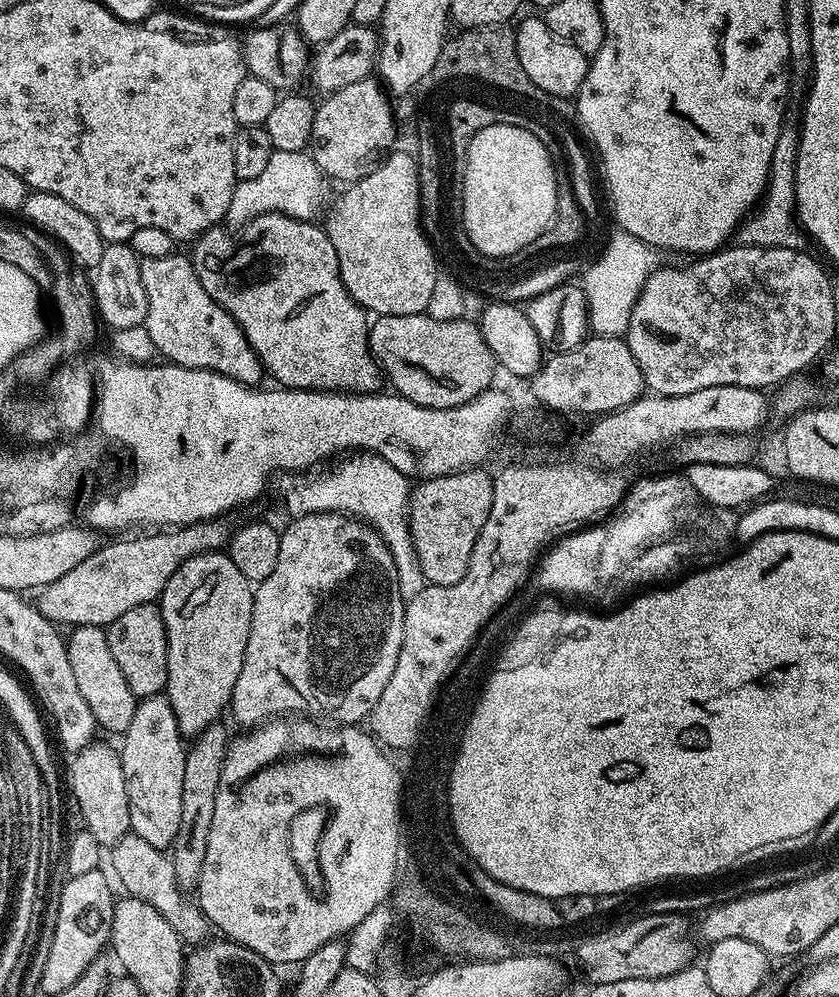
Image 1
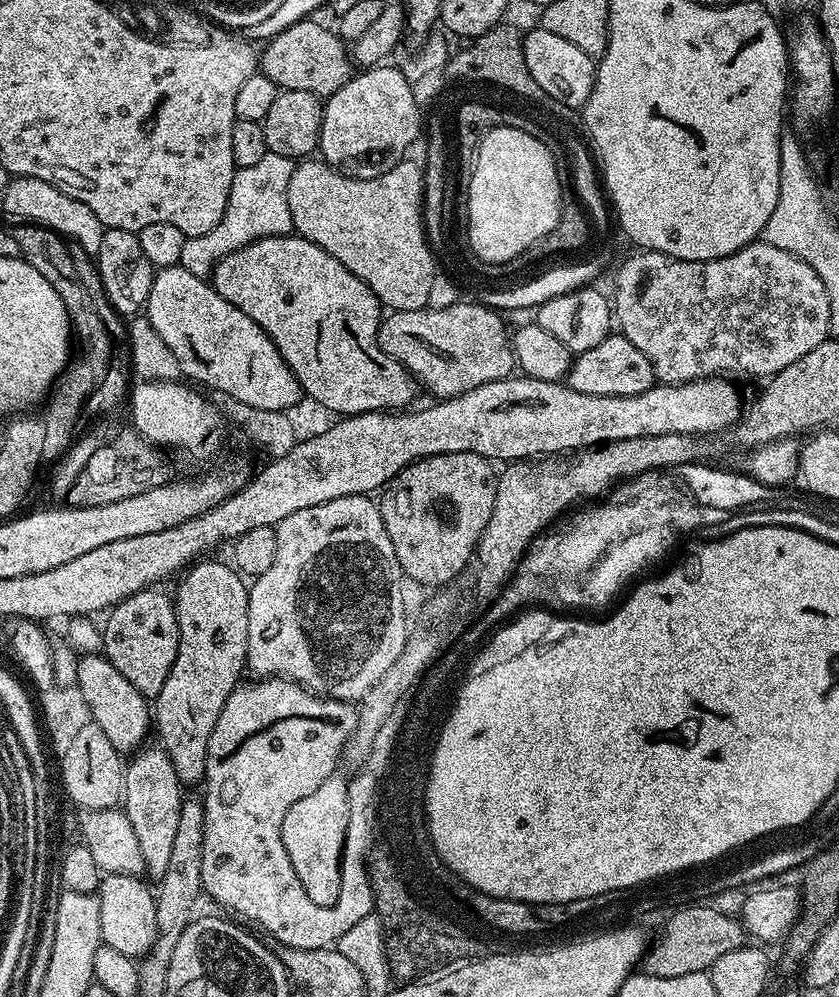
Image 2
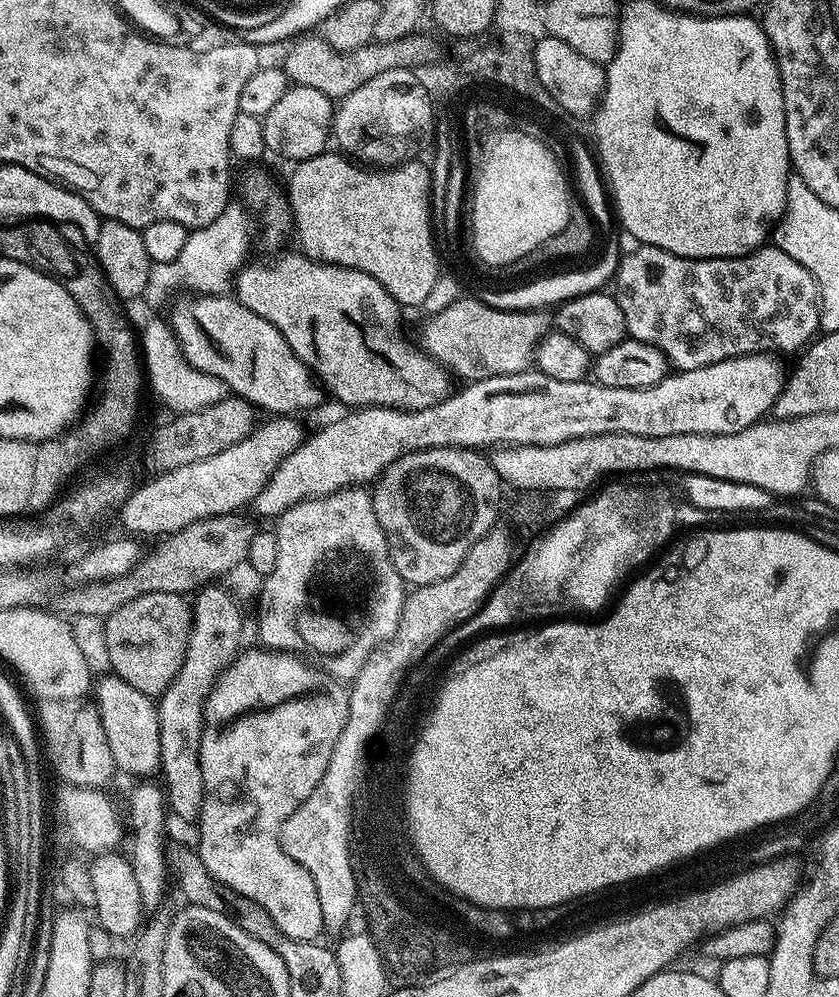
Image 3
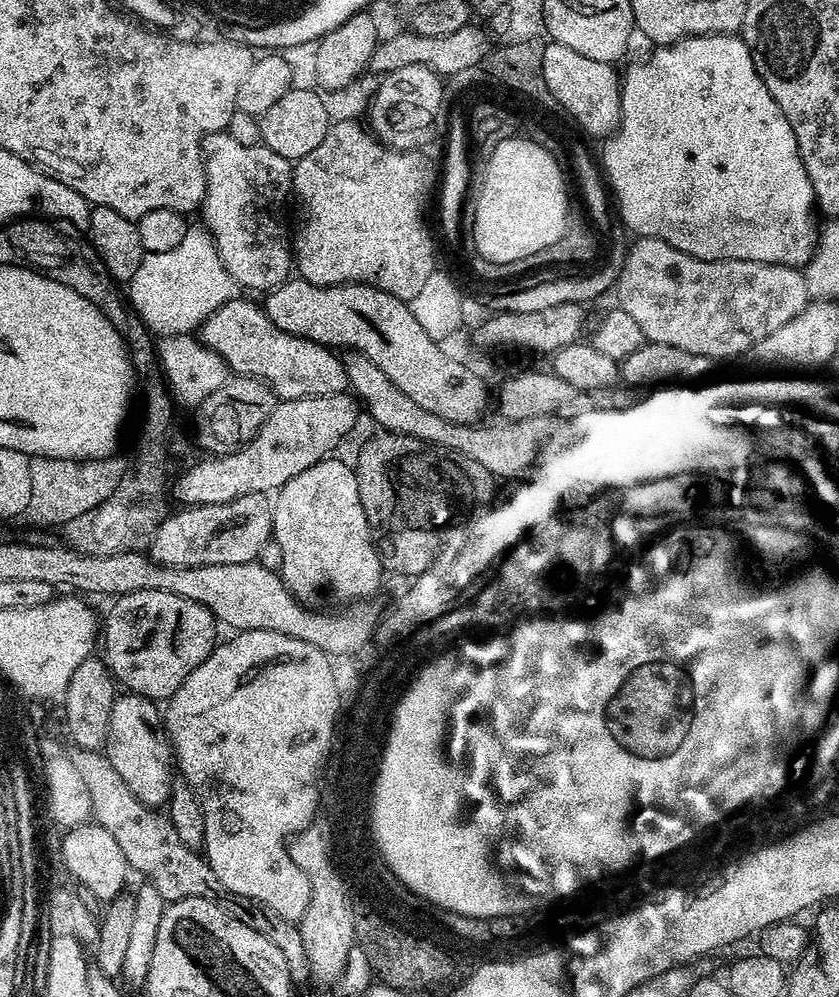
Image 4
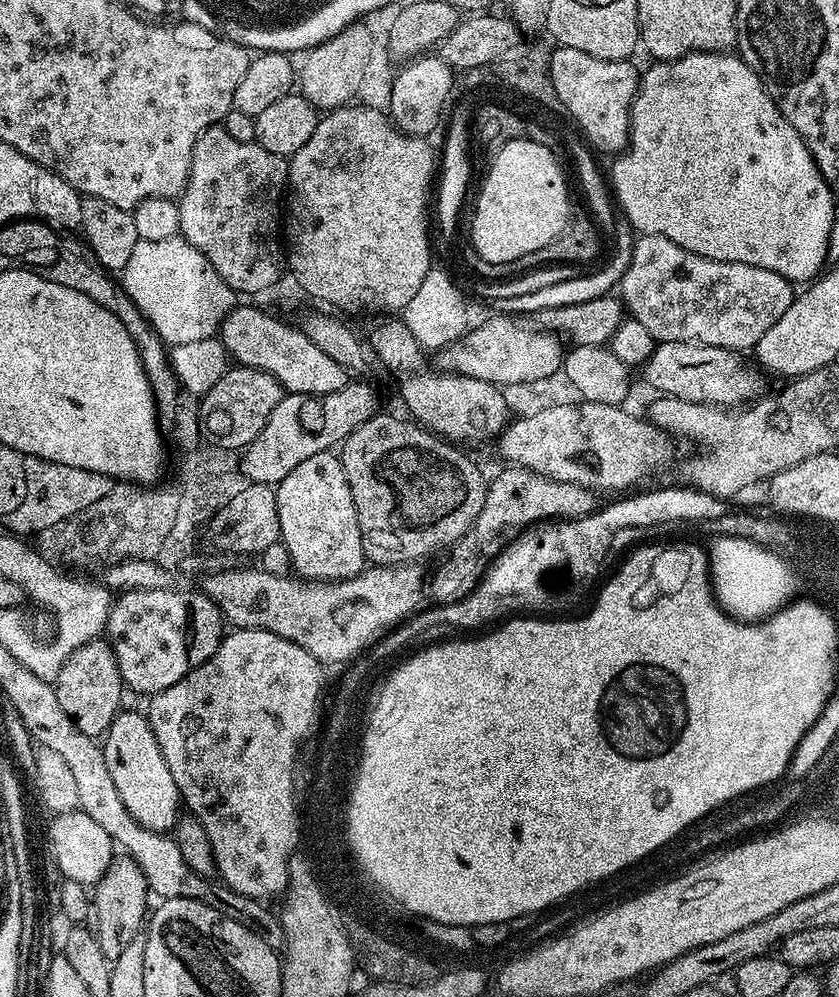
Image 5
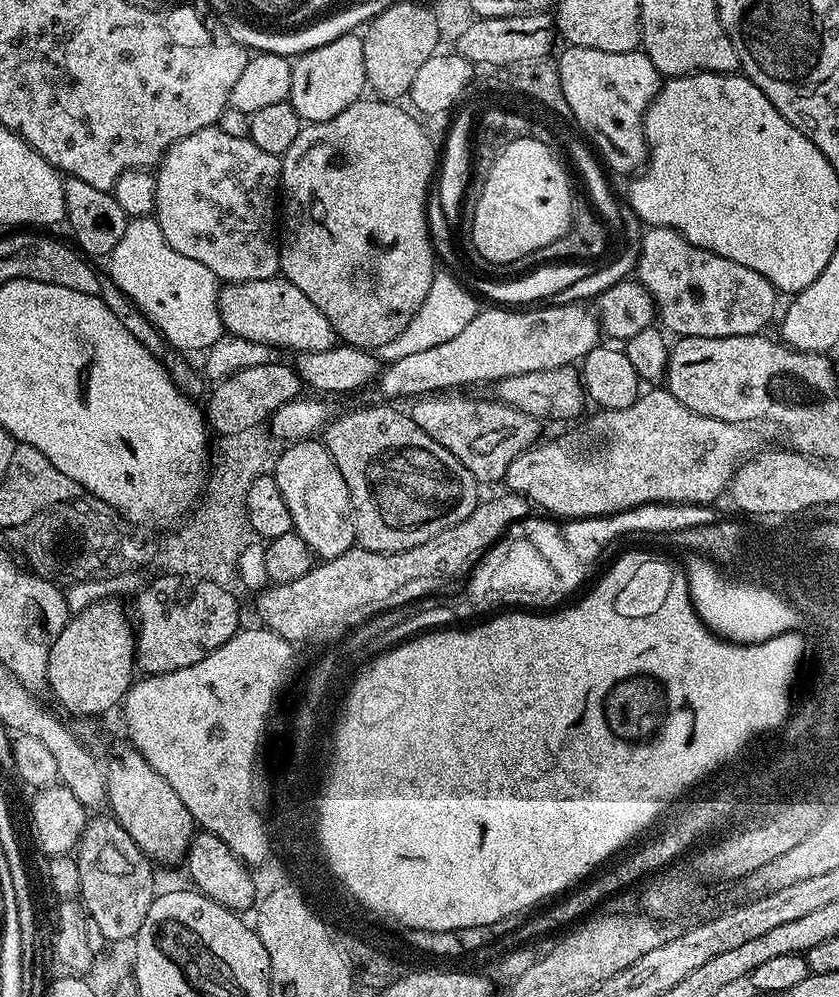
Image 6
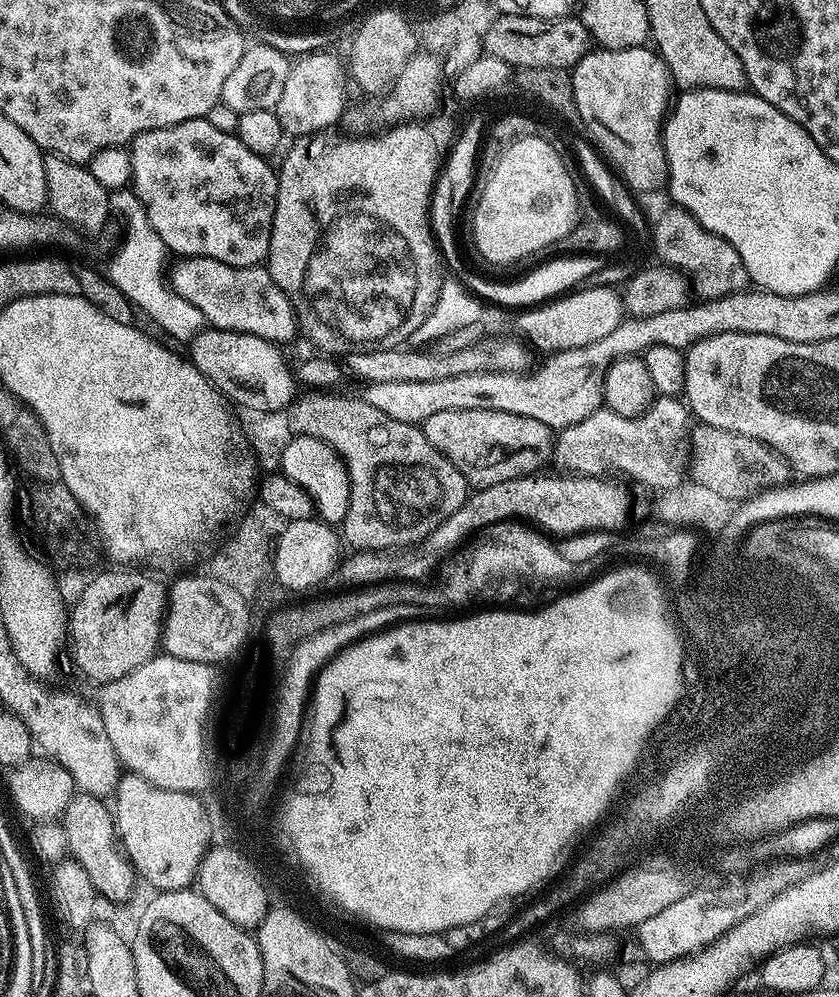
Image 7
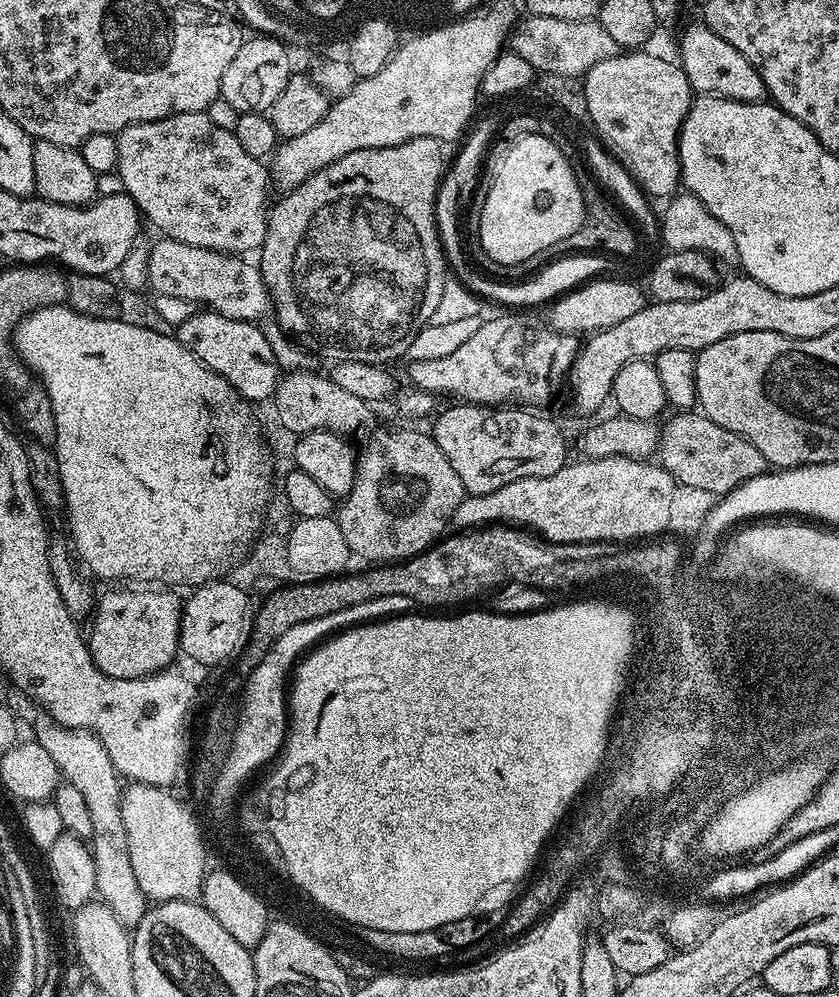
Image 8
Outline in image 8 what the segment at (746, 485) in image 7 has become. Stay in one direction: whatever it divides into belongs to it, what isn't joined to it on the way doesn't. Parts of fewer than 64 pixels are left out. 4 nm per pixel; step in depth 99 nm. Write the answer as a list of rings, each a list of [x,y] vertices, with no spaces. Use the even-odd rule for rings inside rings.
[[[680,410],[669,418],[668,422],[660,428],[660,442],[658,445],[658,463],[660,467],[666,469],[666,471],[676,479],[677,485],[683,486],[684,484],[688,487],[688,490],[694,490],[690,488],[697,488],[700,492],[713,492],[716,498],[721,498],[727,495],[728,492],[734,490],[736,487],[742,486],[744,482],[749,482],[752,478],[758,478],[759,475],[762,475],[766,472],[766,469],[769,467],[768,459],[762,454],[762,450],[758,450],[758,446],[754,446],[746,438],[742,438],[738,434],[734,434],[730,430],[726,430],[722,426],[718,426],[718,422],[711,420],[709,416],[705,416],[696,410]]]

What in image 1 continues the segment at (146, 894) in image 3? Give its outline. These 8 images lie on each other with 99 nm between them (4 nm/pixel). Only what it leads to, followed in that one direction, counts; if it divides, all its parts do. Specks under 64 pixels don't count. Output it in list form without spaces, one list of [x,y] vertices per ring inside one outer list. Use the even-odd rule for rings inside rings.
[[[167,695],[143,697],[136,705],[134,718],[123,732],[122,740],[124,745],[119,745],[118,751],[122,762],[122,774],[128,784],[131,831],[138,838],[146,838],[150,846],[161,850],[171,849],[178,834],[178,826],[182,822],[182,778],[186,774],[186,740]]]

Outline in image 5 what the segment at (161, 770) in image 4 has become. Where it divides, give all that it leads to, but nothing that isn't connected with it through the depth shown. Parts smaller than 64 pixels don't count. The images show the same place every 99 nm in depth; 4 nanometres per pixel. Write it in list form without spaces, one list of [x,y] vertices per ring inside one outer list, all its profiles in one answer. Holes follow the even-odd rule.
[[[117,712],[103,737],[102,747],[106,770],[110,770],[118,798],[122,798],[122,806],[130,810],[130,818],[146,826],[146,830],[171,833],[181,815],[182,801],[174,774],[170,774],[170,764],[162,758],[158,738],[154,738],[151,719],[145,713],[143,716],[140,712]]]

